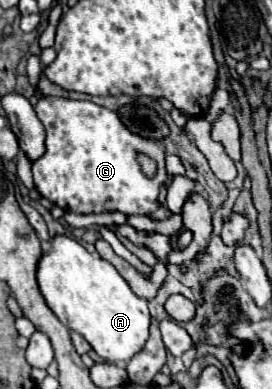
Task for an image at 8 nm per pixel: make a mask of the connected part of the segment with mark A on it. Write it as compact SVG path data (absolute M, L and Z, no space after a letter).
M57 235L51 245L53 251L41 257L37 269L37 281L47 305L63 325L83 335L101 359L109 363L127 363L145 347L149 337L148 301L131 291L109 261L85 251L75 239Z

